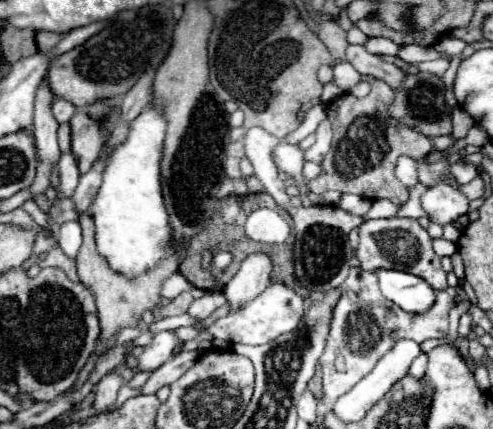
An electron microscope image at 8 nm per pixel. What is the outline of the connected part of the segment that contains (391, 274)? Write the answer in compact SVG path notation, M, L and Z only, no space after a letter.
M376 269L380 291L386 299L410 313L424 313L434 303L434 289L420 277L398 269Z

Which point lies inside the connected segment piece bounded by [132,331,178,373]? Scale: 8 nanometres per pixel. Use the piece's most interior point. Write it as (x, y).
(160, 350)

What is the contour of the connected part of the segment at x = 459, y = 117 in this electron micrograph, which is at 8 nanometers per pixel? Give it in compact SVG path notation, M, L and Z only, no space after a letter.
M456 105L454 113L452 113L452 123L454 123L454 131L452 131L454 139L462 139L462 137L466 137L468 129L472 127L474 121L472 121L472 117L460 105Z

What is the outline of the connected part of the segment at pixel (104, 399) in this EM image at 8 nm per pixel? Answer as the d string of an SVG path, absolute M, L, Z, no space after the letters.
M108 371L96 385L96 401L94 401L94 407L98 411L108 411L114 407L114 401L116 401L116 395L118 395L118 389L120 385L124 383L122 375L114 373L114 371Z

